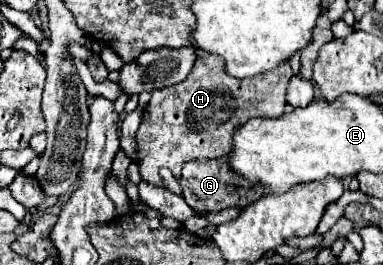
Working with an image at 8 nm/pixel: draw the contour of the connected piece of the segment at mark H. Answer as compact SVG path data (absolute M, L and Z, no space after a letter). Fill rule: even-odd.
M201 53L189 77L177 85L153 89L151 101L143 111L143 121L135 135L137 165L141 179L153 187L165 187L159 175L161 165L181 179L181 163L189 160L217 159L233 153L233 135L253 117L277 119L283 115L285 89L293 71L281 63L281 71L265 71L255 77L237 79L225 71L225 61L215 53Z

